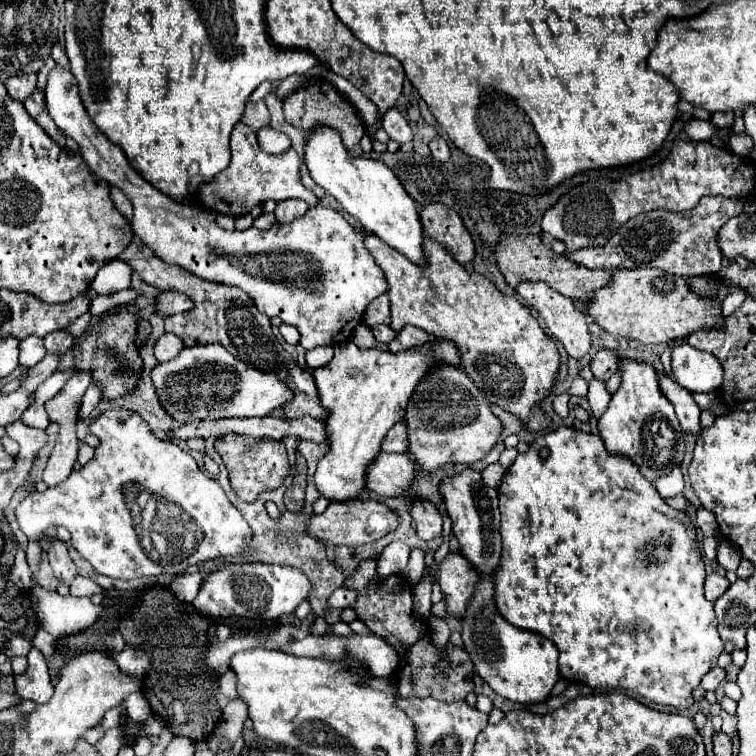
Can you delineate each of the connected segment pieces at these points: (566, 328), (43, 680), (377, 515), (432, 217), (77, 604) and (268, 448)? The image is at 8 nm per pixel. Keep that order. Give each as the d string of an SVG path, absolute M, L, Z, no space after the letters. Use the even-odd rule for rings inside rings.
M520 283L516 287L516 293L526 299L542 317L542 321L546 323L548 331L564 345L566 353L574 359L582 359L588 351L590 351L590 333L588 333L588 321L584 311L576 305L574 309L574 301L560 295L558 291L552 291L552 287L548 287L548 283Z
M32 647L26 657L28 657L26 673L14 675L16 693L22 699L28 699L34 703L48 703L50 701L50 689L54 689L54 685L50 683L46 659L36 647Z
M372 499L330 503L324 513L310 515L306 519L306 531L312 537L316 537L318 541L334 543L334 545L350 545L350 547L372 543L372 541L384 537L388 531L396 529L396 525L398 525L398 517L386 505L372 501Z
M428 203L420 211L420 219L424 235L448 249L458 263L468 265L474 259L474 243L456 211L444 203Z
M40 585L34 587L32 593L32 603L40 625L54 639L88 629L104 617L104 605L94 605L90 597L60 597L58 593L52 593Z
M224 435L216 441L216 451L220 453L220 457L228 469L230 485L232 485L234 493L242 501L254 501L260 493L278 489L290 471L290 463L288 463L282 441L250 439L244 435Z

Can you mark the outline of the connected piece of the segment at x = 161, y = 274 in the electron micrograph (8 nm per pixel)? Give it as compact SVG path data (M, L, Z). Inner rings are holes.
M132 239L132 243L118 255L120 261L128 263L136 275L140 275L142 281L148 285L160 289L160 291L178 291L184 293L192 299L194 307L182 315L170 315L166 319L166 331L176 333L186 347L192 345L208 345L208 343L222 343L236 359L248 363L250 367L256 367L260 371L272 371L276 377L280 377L290 391L294 391L294 397L282 407L286 419L298 419L298 417L312 417L312 419L324 419L328 413L322 409L314 377L306 369L298 367L294 359L284 351L284 347L278 343L276 335L272 333L270 319L262 315L256 305L252 303L250 295L244 293L238 287L216 283L216 281L206 281L190 271L184 271L184 267L168 265L140 241Z

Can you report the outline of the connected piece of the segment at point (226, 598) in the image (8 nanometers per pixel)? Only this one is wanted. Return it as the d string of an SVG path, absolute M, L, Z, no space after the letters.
M218 563L202 581L200 593L194 599L194 607L212 619L220 617L262 617L278 619L284 613L292 613L310 593L308 579L294 567L268 565L268 563Z

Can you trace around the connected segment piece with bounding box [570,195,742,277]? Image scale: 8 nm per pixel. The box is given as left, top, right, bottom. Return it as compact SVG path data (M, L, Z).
M720 195L702 197L696 209L684 213L668 213L668 211L642 213L638 217L632 217L626 225L622 225L604 247L574 251L570 259L590 269L658 267L682 277L720 271L722 253L716 245L716 233L730 217L740 213L742 213L742 199L726 199Z

